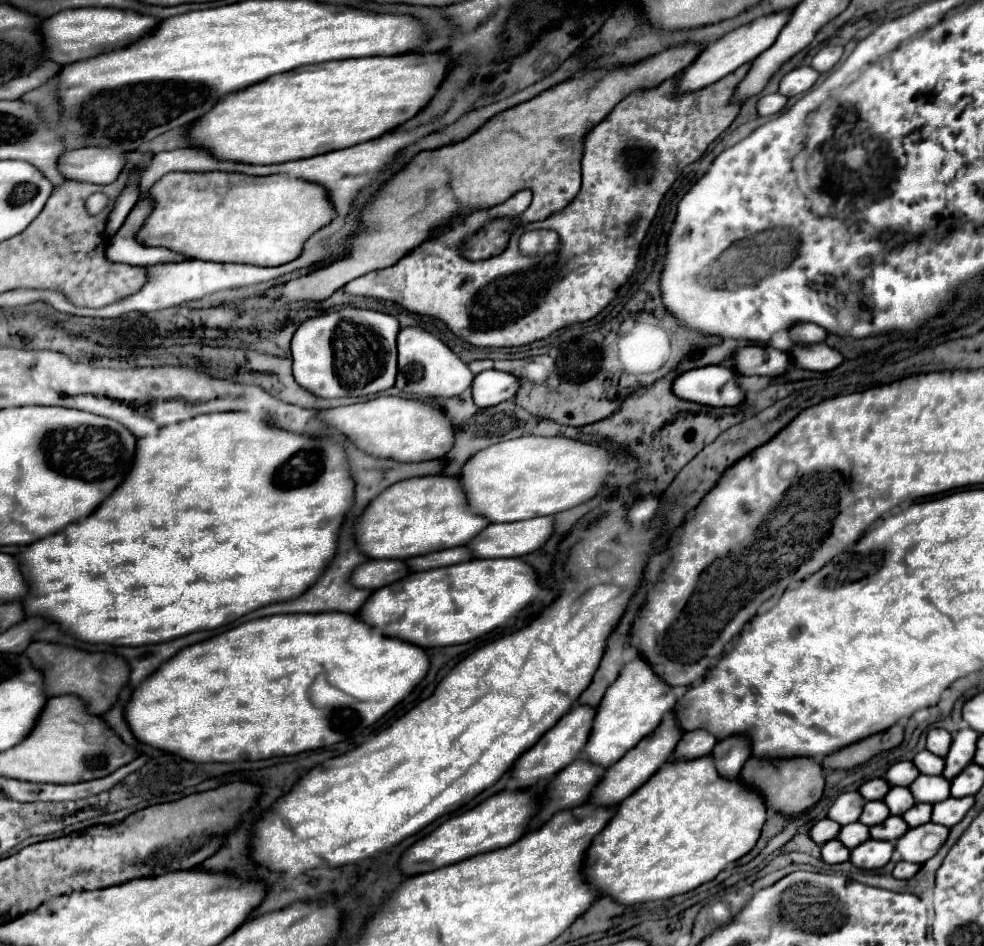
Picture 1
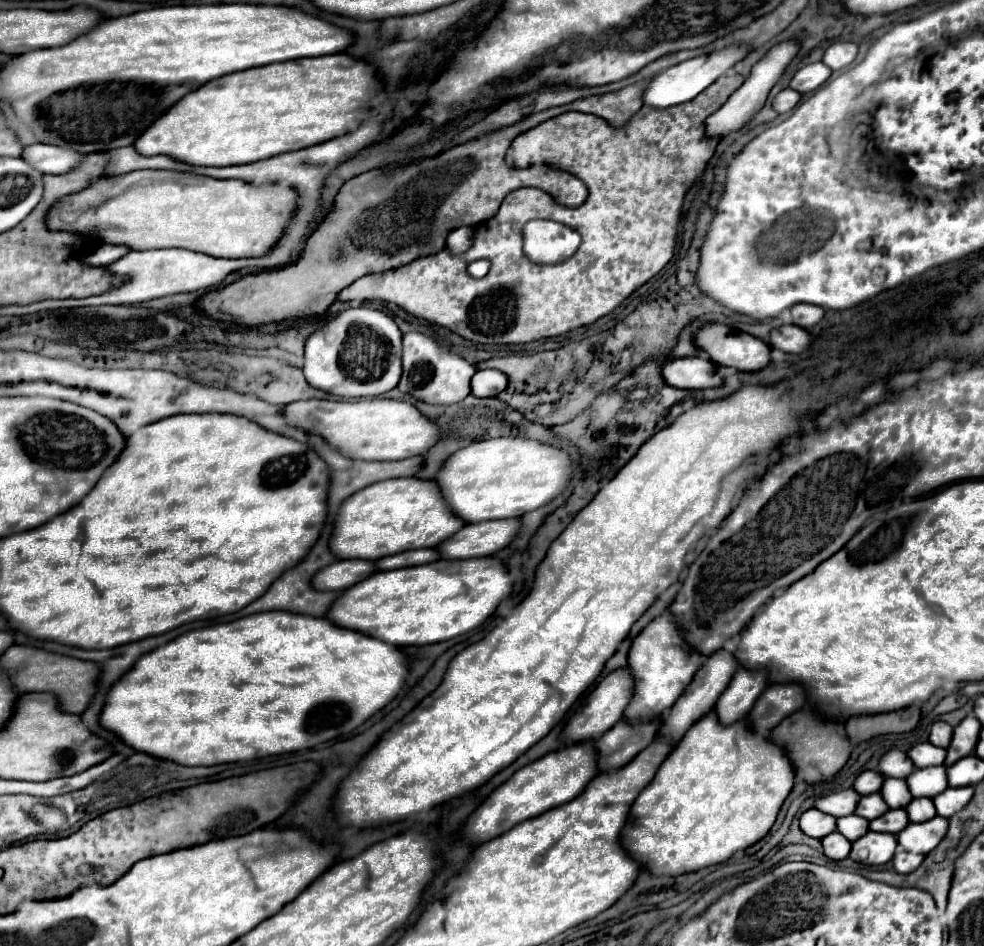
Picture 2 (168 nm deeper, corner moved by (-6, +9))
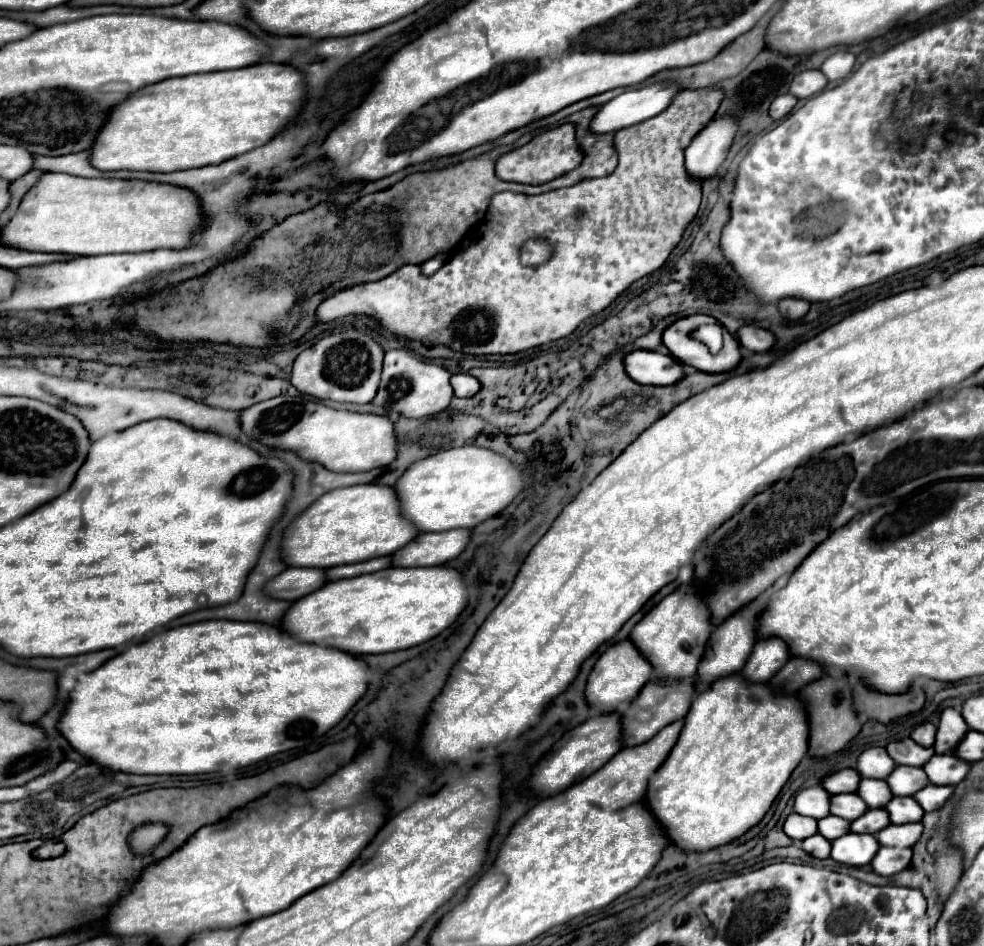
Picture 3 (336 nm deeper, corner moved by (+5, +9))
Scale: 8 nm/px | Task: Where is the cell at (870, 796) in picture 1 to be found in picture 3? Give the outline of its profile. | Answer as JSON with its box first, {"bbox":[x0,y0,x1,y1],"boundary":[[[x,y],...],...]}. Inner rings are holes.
{"bbox":[821,768,861,794],"boundary":[[[847,768],[847,770],[839,770],[839,772],[825,776],[821,780],[821,786],[829,794],[843,794],[843,792],[855,792],[859,786],[859,780],[861,780],[859,772],[853,768]]]}

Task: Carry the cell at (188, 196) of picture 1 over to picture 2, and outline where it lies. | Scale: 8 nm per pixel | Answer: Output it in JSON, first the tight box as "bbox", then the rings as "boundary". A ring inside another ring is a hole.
{"bbox":[48,170,300,258],"boundary":[[[140,170],[114,178],[102,178],[100,182],[94,182],[94,186],[88,186],[88,190],[62,198],[50,210],[48,228],[98,234],[104,242],[126,244],[130,250],[186,248],[220,258],[256,258],[268,254],[278,244],[278,238],[286,232],[290,214],[294,214],[294,202],[300,204],[300,194],[286,190],[286,186],[278,186],[278,182],[248,184],[242,180],[218,180],[178,170]]]}

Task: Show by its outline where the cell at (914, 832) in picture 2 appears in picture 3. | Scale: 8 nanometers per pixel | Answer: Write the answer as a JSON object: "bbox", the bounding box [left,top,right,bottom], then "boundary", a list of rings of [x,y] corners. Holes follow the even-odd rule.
{"bbox":[875,822,923,848],"boundary":[[[915,822],[915,824],[889,824],[887,828],[879,830],[875,834],[877,842],[881,846],[899,846],[899,848],[907,848],[907,846],[913,846],[919,836],[923,832],[923,824],[921,822]]]}

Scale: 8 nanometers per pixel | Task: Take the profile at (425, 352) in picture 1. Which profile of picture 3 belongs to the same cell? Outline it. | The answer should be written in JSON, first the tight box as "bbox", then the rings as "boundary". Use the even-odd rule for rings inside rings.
{"bbox":[373,348,453,418],"boundary":[[[405,348],[391,350],[385,354],[381,384],[377,396],[373,398],[373,404],[395,410],[405,418],[423,418],[423,416],[437,414],[445,410],[453,398],[453,388],[449,384],[449,378],[451,374],[443,366],[427,364]]]}

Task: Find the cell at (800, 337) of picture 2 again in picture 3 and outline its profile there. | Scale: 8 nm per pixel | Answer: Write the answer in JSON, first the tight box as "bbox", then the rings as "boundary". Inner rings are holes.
{"bbox":[737,324,775,352],"boundary":[[[745,324],[737,330],[737,340],[743,348],[751,352],[767,352],[775,344],[775,336],[769,330],[763,330],[753,324]]]}

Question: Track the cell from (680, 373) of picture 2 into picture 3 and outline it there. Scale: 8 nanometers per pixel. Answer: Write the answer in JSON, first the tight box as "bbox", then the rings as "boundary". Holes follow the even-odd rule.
{"bbox":[623,350,683,386],"boundary":[[[633,350],[625,356],[623,366],[627,366],[627,374],[635,378],[635,382],[653,384],[653,386],[669,386],[683,378],[681,364],[665,354],[651,350]]]}

